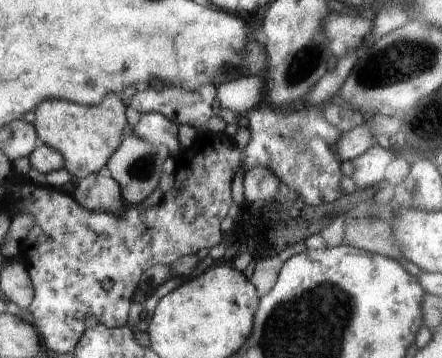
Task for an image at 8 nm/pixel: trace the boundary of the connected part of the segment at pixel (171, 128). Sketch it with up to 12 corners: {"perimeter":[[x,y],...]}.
{"perimeter":[[141,114],[134,133],[176,157],[178,127],[165,115]]}

